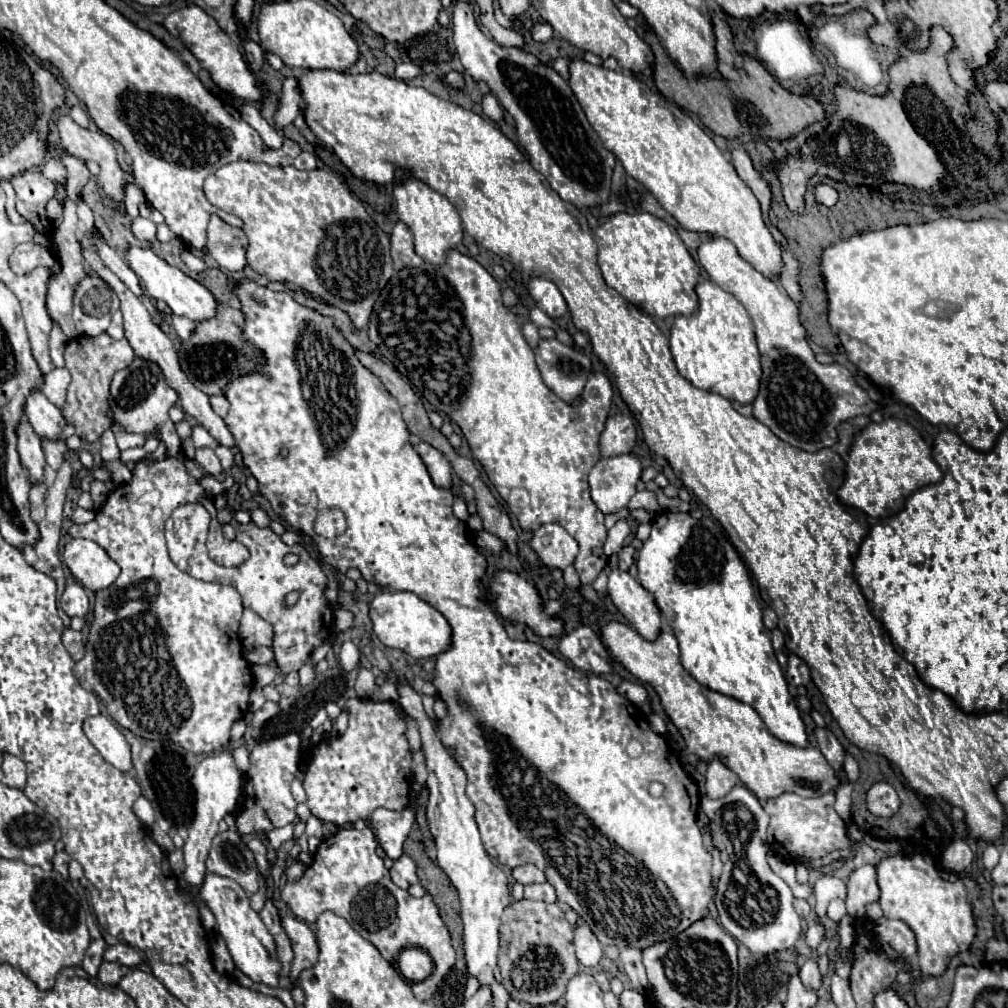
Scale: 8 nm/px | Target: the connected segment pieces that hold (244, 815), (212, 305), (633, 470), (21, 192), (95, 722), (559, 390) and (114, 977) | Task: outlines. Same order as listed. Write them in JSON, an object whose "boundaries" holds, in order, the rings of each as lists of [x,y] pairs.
{"boundaries":[[[[284,735],[270,739],[266,743],[258,743],[250,751],[250,771],[244,785],[244,811],[236,813],[238,831],[254,833],[258,829],[270,831],[274,827],[284,827],[296,817],[296,801],[290,793],[290,783],[300,770],[301,739],[298,735]]],[[[126,247],[124,251],[124,261],[130,265],[130,269],[138,275],[142,289],[146,289],[146,293],[152,299],[160,299],[164,301],[174,315],[182,315],[188,317],[192,321],[204,321],[216,315],[216,299],[212,297],[212,293],[198,281],[194,281],[192,277],[188,277],[186,273],[182,273],[178,267],[166,263],[162,257],[158,257],[152,249],[148,247]]],[[[618,455],[600,459],[588,477],[592,499],[602,513],[618,513],[636,493],[642,465],[634,455]]],[[[40,171],[20,173],[12,181],[16,191],[16,211],[28,219],[38,233],[52,237],[54,227],[46,217],[46,203],[54,197],[54,181],[46,179]]],[[[104,715],[88,717],[84,721],[84,733],[90,739],[90,743],[100,751],[106,763],[114,765],[118,771],[132,769],[130,745],[110,719],[106,719]]],[[[558,339],[540,341],[534,353],[544,383],[560,399],[570,403],[580,397],[588,381],[588,373],[592,371],[590,359],[584,353],[560,343]]],[[[104,961],[98,969],[98,979],[104,983],[104,985],[116,985],[130,969],[120,965],[120,963],[110,963],[110,961]]]]}

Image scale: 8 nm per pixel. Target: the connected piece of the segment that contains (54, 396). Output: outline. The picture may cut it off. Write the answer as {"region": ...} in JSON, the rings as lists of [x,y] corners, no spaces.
{"region":[[[54,369],[44,377],[44,387],[42,393],[52,401],[56,407],[62,407],[66,401],[66,389],[70,383],[70,373],[68,369]]]}

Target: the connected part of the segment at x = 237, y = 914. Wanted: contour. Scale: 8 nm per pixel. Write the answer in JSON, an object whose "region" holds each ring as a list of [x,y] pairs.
{"region":[[[206,873],[202,889],[200,889],[200,899],[214,913],[216,923],[218,923],[218,931],[226,939],[228,951],[230,951],[236,967],[256,983],[266,983],[270,987],[278,987],[280,963],[276,959],[274,939],[268,933],[262,919],[258,917],[258,913],[254,913],[250,909],[244,889],[234,879],[214,875],[214,873]]]}

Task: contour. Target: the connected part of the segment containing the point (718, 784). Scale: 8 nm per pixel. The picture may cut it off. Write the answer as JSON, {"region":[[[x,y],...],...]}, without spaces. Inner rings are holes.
{"region":[[[718,759],[708,763],[708,773],[706,773],[706,795],[710,799],[720,799],[732,791],[732,787],[738,783],[738,777],[722,765]]]}

